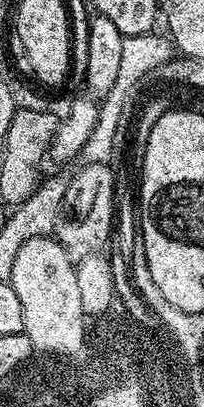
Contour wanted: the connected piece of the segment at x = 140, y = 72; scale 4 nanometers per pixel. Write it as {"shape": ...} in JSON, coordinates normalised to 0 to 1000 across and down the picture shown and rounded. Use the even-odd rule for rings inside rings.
{"shape":[[[770,76],[711,79],[706,84],[667,84],[662,88],[608,88],[608,115],[588,130],[588,182],[569,189],[569,204],[549,209],[549,221],[529,226],[520,238],[480,258],[480,290],[471,295],[471,310],[451,310],[451,329],[431,329],[431,349],[412,349],[402,361],[397,391],[417,400],[500,400],[534,405],[559,383],[559,351],[578,344],[578,312],[598,305],[598,283],[613,280],[618,265],[598,253],[637,236],[637,224],[711,192],[716,184],[770,179],[789,157],[848,147],[863,135],[863,120],[848,98],[828,86],[789,84],[775,88]]]}

